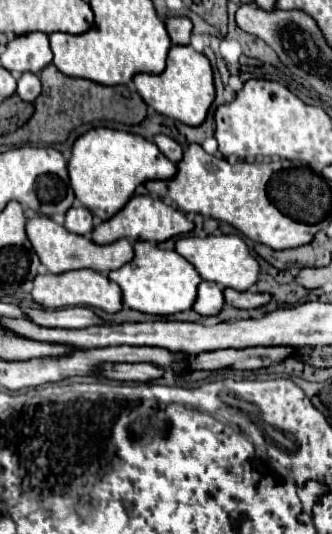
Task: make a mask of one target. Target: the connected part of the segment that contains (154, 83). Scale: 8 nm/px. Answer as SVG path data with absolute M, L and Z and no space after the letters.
M172 46L168 52L166 70L158 76L152 74L136 74L134 84L138 94L144 98L148 106L152 106L158 114L174 118L188 126L200 126L206 120L208 108L214 102L214 76L208 58L196 52L192 46Z

